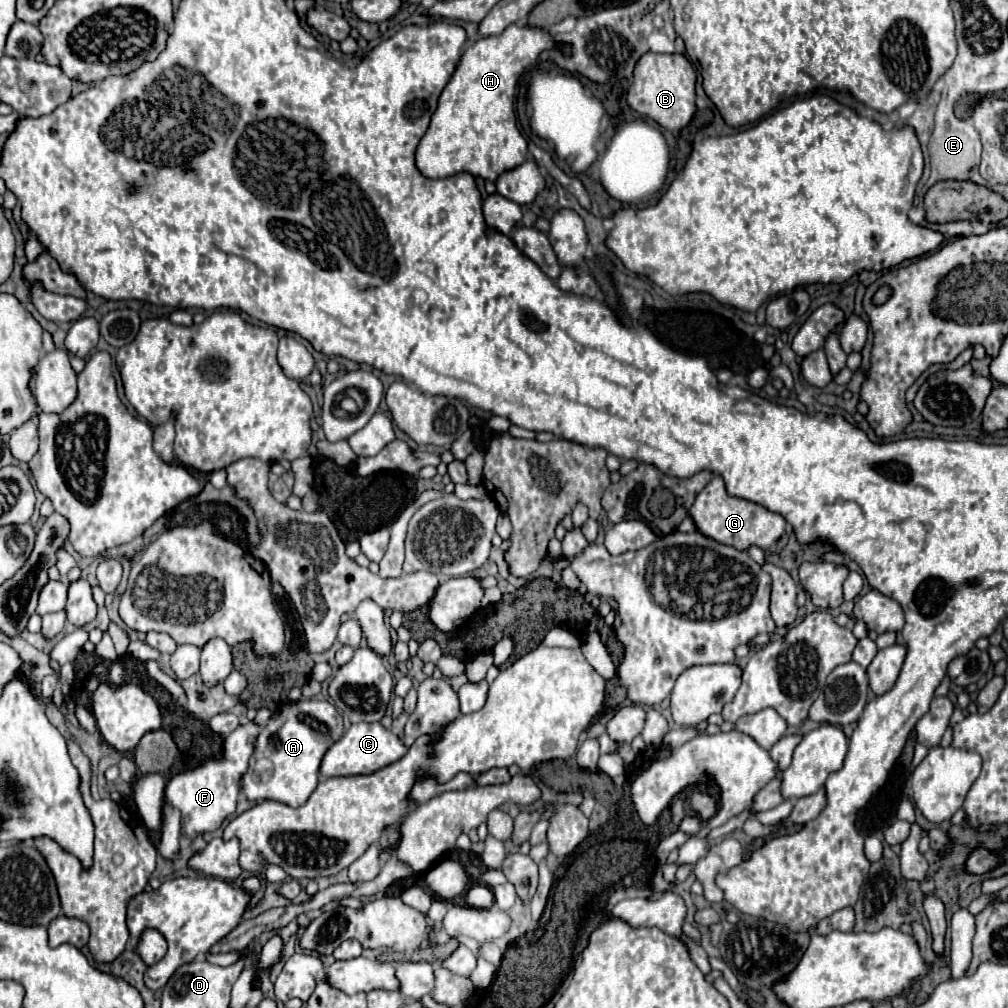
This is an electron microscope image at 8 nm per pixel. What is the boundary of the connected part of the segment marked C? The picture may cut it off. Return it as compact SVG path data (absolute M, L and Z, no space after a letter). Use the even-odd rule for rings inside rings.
M356 723L326 751L320 765L320 777L336 777L336 775L360 775L360 771L376 771L376 767L386 767L396 759L404 757L406 745L380 723Z

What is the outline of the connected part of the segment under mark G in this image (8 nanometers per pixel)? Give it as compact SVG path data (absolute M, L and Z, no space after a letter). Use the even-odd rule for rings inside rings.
M714 475L712 481L704 487L704 491L698 493L694 505L688 509L688 515L692 517L696 529L702 535L706 535L718 543L732 545L740 551L746 551L752 545L766 551L772 545L776 545L776 541L784 535L784 529L786 529L786 519L782 515L772 513L758 503L728 495L724 489L724 481L718 475Z

